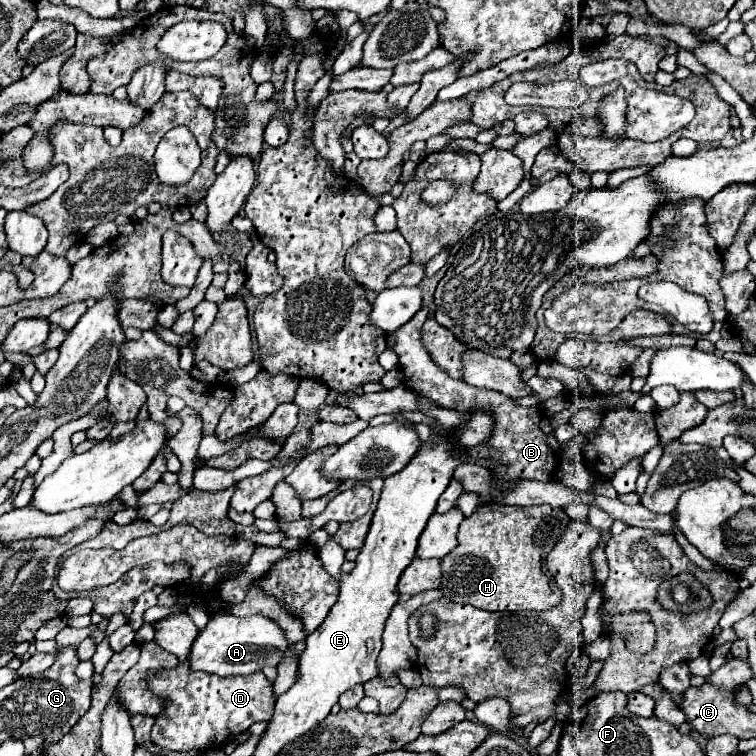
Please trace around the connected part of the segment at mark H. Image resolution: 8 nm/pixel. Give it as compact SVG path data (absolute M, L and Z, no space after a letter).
M484 504L472 516L464 518L458 530L458 546L446 554L442 564L442 582L440 592L444 598L460 604L472 604L480 610L548 610L560 602L560 588L552 580L550 572L544 568L544 560L548 552L556 546L570 524L566 510L544 506L500 506L500 504Z

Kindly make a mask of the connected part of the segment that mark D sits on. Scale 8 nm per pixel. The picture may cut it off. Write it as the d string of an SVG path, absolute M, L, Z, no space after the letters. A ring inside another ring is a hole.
M182 660L172 670L148 672L146 684L150 692L164 700L164 708L156 716L150 736L156 746L166 750L218 750L244 734L254 722L268 722L268 716L272 716L272 682L262 672L220 678L208 672L194 672L188 660Z

